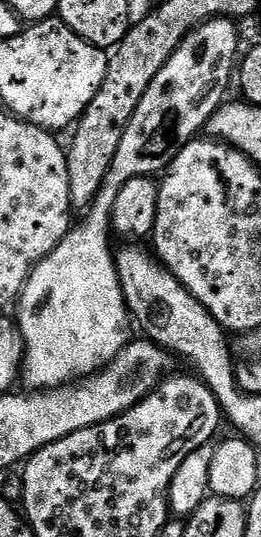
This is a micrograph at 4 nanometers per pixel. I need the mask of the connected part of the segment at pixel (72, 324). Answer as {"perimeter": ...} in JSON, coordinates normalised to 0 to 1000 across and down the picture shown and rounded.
{"perimeter":[[[816,34],[705,67],[690,89],[659,97],[644,119],[628,119],[628,127],[598,134],[598,149],[567,156],[567,171],[552,171],[506,223],[490,223],[475,261],[460,261],[460,276],[444,276],[444,291],[429,291],[429,313],[414,313],[414,328],[372,369],[326,393],[330,408],[268,426],[222,460],[130,493],[130,505],[107,514],[61,564],[61,598],[84,622],[88,650],[77,711],[103,719],[88,719],[103,728],[218,726],[230,719],[337,704],[391,689],[502,635],[506,594],[483,575],[452,501],[437,497],[441,467],[421,466],[425,389],[444,380],[460,350],[475,350],[490,335],[617,326],[674,289],[785,244],[789,225],[870,188],[866,166],[889,160],[889,140],[920,101],[912,56],[897,48],[908,47],[877,34]]]}

